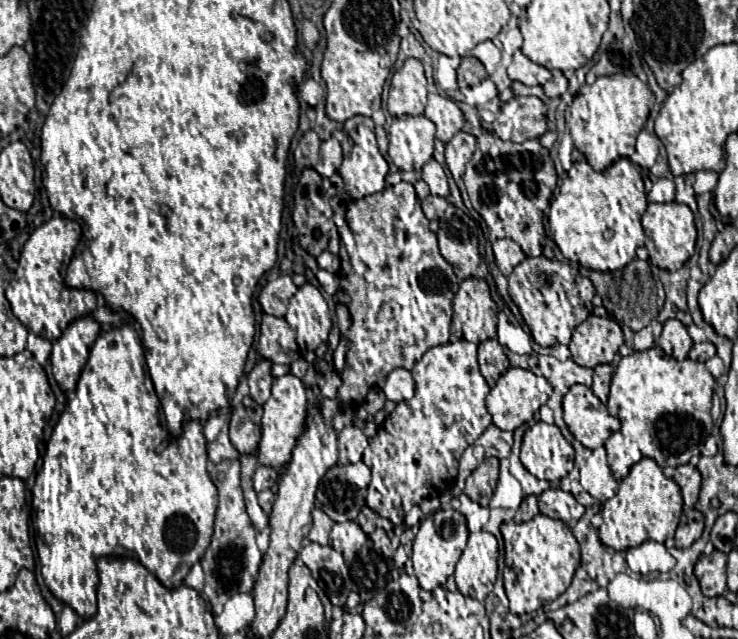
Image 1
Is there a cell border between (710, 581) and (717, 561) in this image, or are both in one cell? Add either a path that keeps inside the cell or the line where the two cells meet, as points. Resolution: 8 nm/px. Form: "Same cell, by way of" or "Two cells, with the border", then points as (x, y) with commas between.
Same cell, by way of (718, 571)

